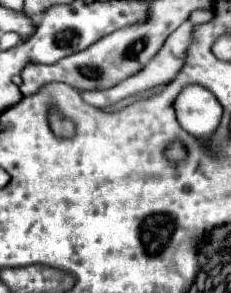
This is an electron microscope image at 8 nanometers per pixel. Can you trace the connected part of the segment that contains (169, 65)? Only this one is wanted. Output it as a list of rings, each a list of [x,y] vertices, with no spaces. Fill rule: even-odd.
[[[186,20],[178,30],[174,30],[170,36],[168,36],[168,40],[164,42],[164,46],[162,46],[162,50],[138,72],[138,74],[134,74],[134,76],[130,76],[128,80],[124,80],[124,82],[120,82],[120,84],[116,84],[114,88],[108,88],[108,90],[94,90],[94,92],[80,92],[80,96],[82,96],[82,100],[86,102],[86,104],[92,104],[92,106],[96,106],[96,108],[106,108],[106,106],[112,106],[114,102],[118,102],[118,100],[122,100],[122,98],[126,98],[126,96],[132,96],[132,94],[138,94],[138,92],[144,92],[144,90],[148,90],[148,88],[154,88],[154,86],[160,86],[160,84],[168,84],[176,74],[178,74],[178,70],[184,66],[184,58],[186,58],[186,50],[188,50],[188,46],[192,44],[192,30],[194,30],[194,24],[190,22],[190,20]]]

